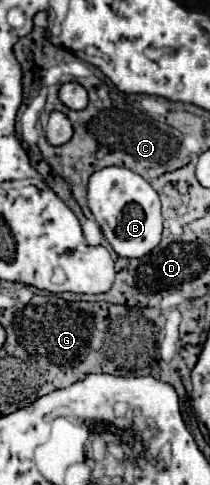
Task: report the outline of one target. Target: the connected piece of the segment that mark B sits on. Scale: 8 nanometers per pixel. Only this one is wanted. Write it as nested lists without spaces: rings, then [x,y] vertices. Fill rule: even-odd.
[[[109,166],[97,170],[89,178],[87,186],[87,204],[101,226],[107,242],[111,248],[123,258],[143,258],[151,252],[163,232],[163,218],[161,218],[161,202],[157,192],[145,182],[139,174],[123,168],[123,166]]]

